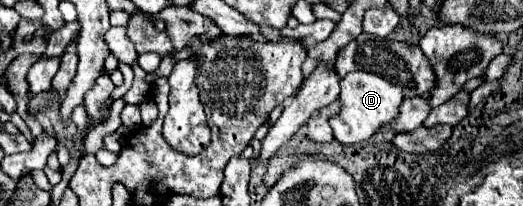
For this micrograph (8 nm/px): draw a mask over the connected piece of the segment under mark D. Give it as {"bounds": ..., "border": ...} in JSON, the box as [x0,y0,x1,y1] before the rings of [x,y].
{"bounds":[330,71,404,145],"border":[[[350,71],[340,81],[340,87],[342,87],[342,93],[340,93],[342,111],[334,119],[330,119],[330,127],[334,129],[336,141],[340,141],[344,145],[364,143],[372,135],[382,131],[382,127],[386,123],[396,119],[396,115],[400,113],[400,103],[404,101],[400,87],[396,87],[394,83],[388,83],[384,77],[372,75],[368,71]]]}

